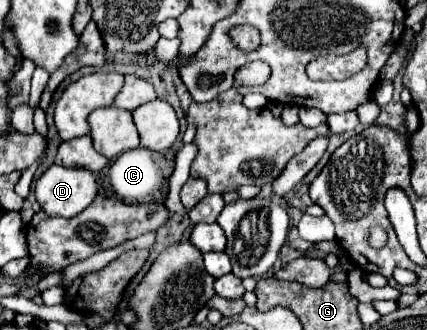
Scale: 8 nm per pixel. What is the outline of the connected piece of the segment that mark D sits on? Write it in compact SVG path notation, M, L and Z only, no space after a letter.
M48 167L36 181L34 195L52 217L76 217L96 197L96 177L86 169Z

